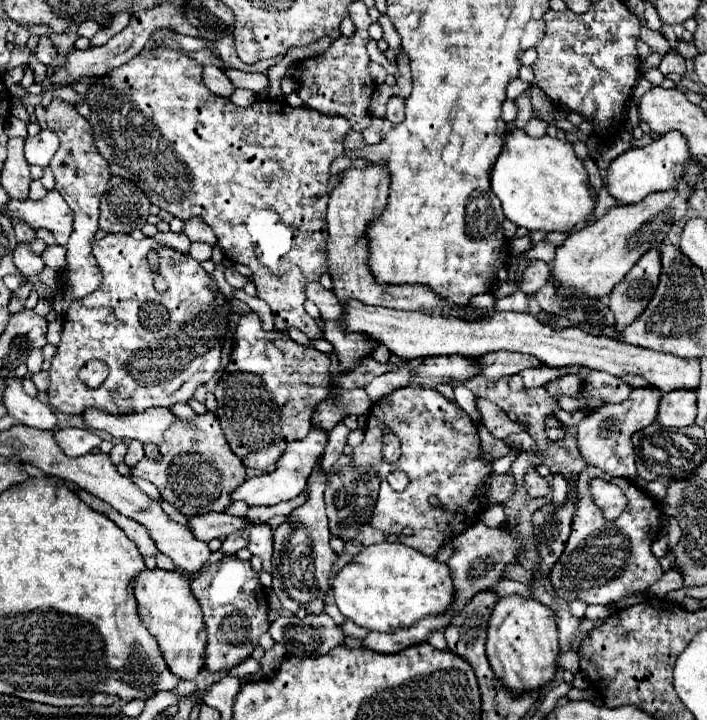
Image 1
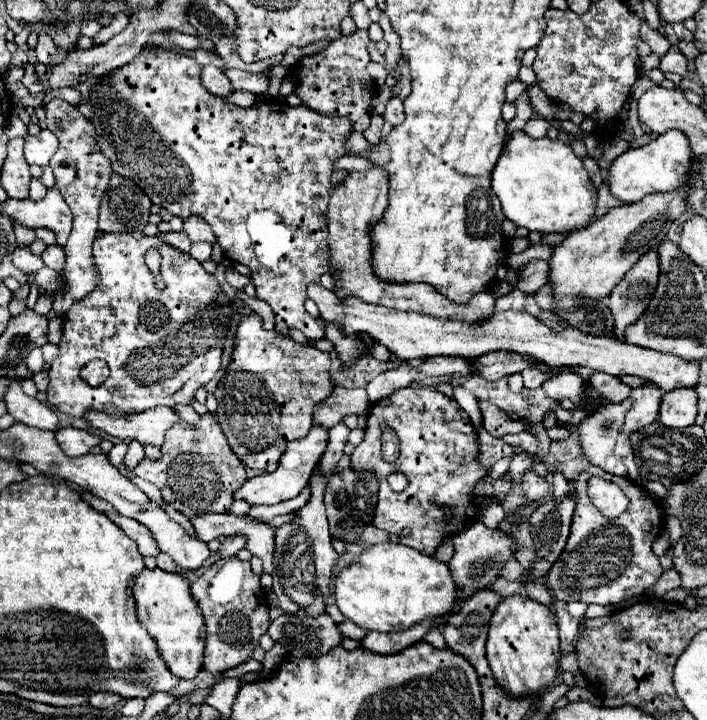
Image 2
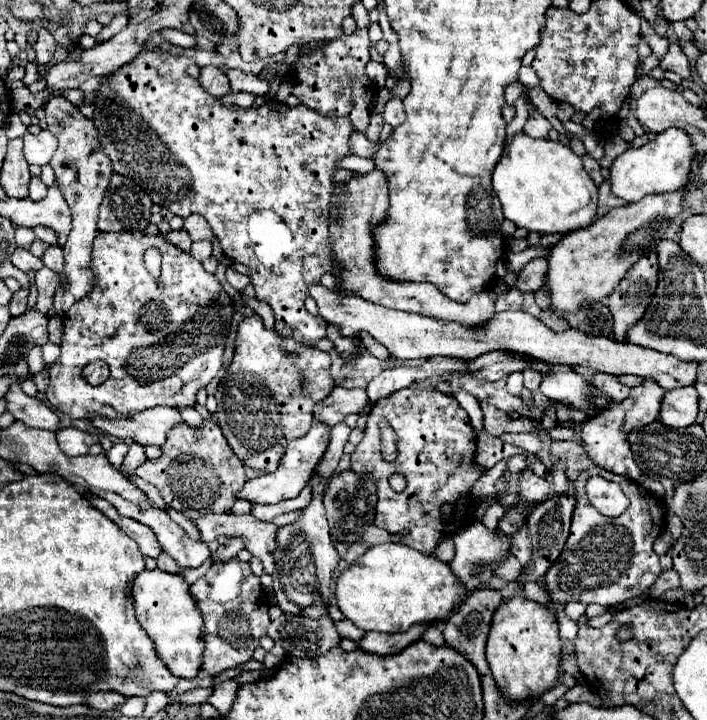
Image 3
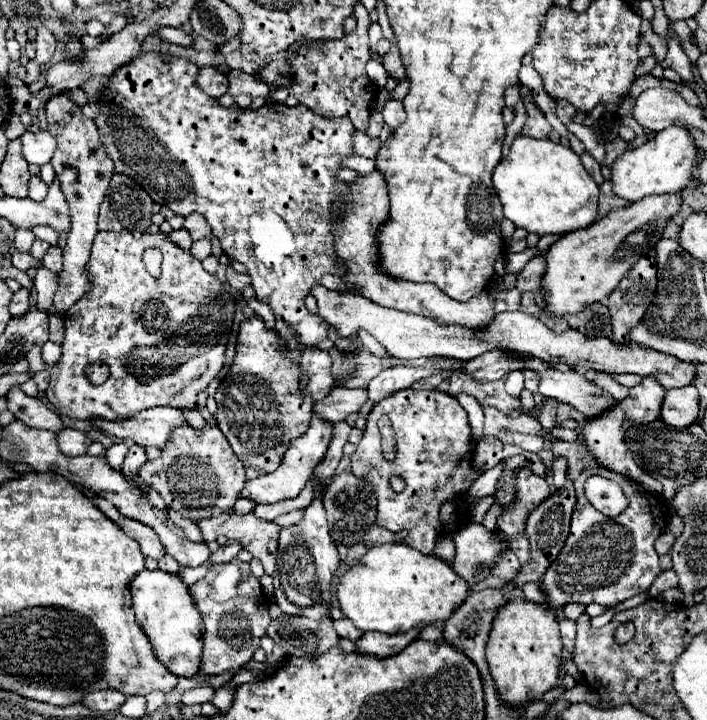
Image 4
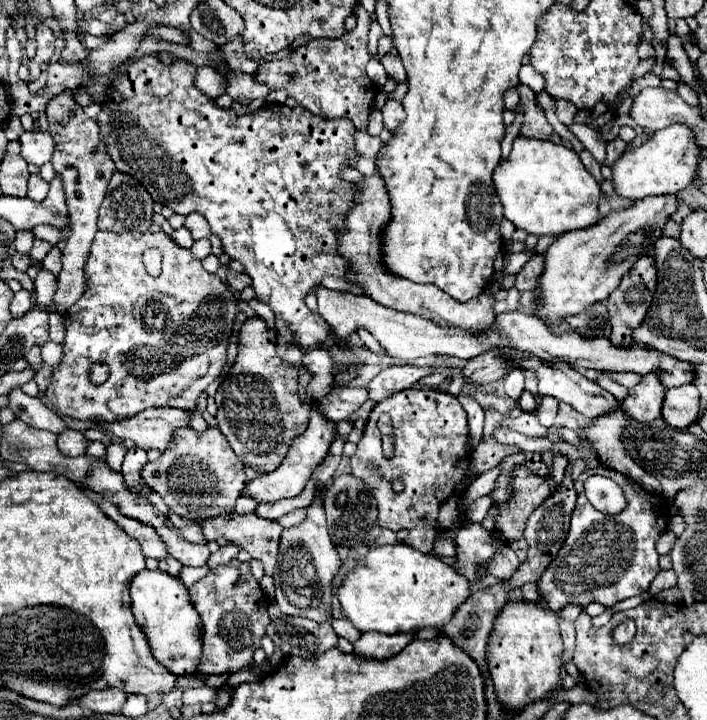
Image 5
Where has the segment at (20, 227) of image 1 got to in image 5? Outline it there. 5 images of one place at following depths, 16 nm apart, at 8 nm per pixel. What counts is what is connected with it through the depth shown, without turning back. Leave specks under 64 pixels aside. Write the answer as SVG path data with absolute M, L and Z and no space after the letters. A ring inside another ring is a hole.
M18 230L16 232L16 250L18 252L30 252L34 242L34 234L30 230Z

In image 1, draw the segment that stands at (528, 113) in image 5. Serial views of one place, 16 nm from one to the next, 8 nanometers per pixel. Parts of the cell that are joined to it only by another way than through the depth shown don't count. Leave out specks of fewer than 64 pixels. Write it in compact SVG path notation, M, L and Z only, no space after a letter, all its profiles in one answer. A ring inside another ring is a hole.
M531 118L530 122L524 126L524 130L530 134L530 136L544 136L546 134L546 122L538 120L538 118Z

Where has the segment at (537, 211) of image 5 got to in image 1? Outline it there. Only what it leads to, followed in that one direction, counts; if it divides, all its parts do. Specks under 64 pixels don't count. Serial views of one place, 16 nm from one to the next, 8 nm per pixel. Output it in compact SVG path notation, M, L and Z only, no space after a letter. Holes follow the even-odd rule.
M506 130L504 132L504 146L498 154L498 160L494 162L490 170L490 188L500 198L504 214L508 220L512 220L518 226L532 230L546 230L546 232L572 232L574 228L584 228L594 212L594 196L588 186L588 176L584 170L582 160L576 158L574 148L570 142L540 136L532 138L524 130Z

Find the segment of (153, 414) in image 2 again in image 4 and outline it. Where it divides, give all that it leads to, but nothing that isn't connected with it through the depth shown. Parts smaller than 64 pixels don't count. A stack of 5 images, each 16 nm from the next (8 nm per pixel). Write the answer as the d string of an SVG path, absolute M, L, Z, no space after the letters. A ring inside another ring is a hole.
M148 408L122 420L92 418L92 424L116 438L128 438L142 448L164 448L168 442L168 432L176 428L176 424L186 424L186 420L178 408Z

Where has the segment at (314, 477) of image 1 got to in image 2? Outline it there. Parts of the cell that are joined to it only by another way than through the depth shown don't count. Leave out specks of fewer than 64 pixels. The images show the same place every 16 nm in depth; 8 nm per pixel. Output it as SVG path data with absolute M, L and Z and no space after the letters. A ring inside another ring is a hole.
M314 468L308 486L310 486L310 500L306 502L306 506L294 510L296 518L292 522L276 528L272 590L276 592L280 600L280 608L286 614L296 614L300 608L304 608L308 616L320 616L324 614L326 598L330 596L328 586L330 586L332 568L338 560L338 554L330 544L328 520L324 512L326 476L318 468Z

